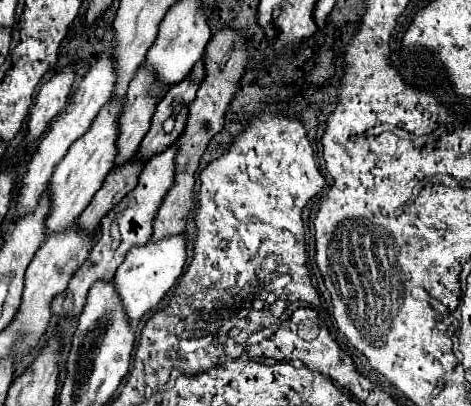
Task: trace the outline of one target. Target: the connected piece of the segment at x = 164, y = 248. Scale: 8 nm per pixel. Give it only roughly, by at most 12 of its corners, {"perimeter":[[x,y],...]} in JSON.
{"perimeter":[[185,234],[133,246],[115,274],[129,320],[183,274]]}

